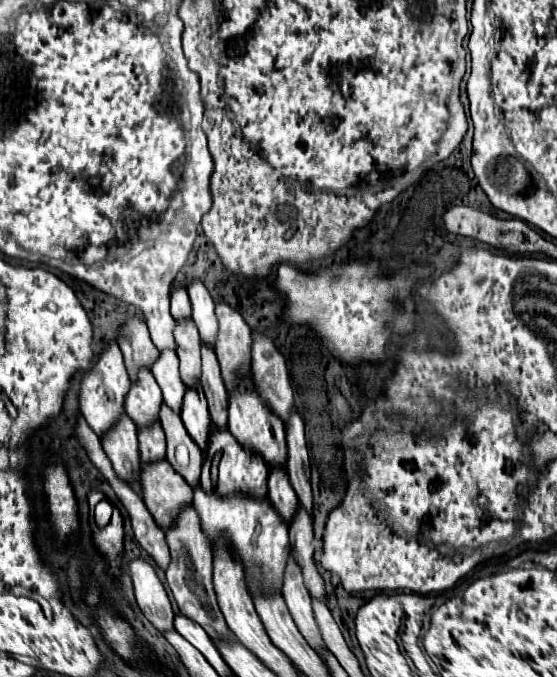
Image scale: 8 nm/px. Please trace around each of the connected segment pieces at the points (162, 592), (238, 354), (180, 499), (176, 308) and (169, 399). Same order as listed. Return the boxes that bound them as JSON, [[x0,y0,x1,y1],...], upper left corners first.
[[129,558,175,632],[215,302,251,380],[139,458,191,528],[171,286,191,318],[151,350,185,412]]

